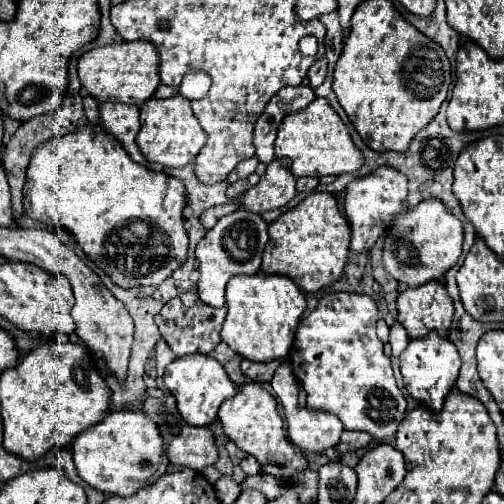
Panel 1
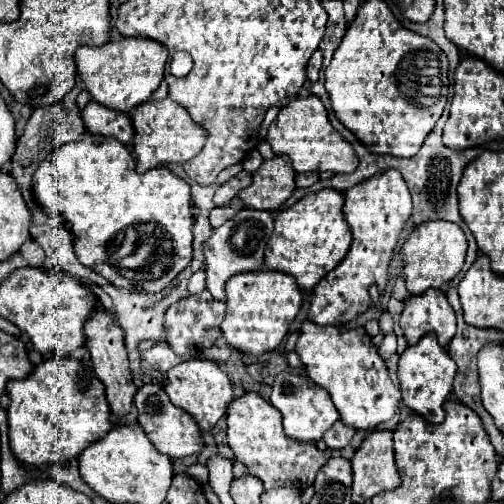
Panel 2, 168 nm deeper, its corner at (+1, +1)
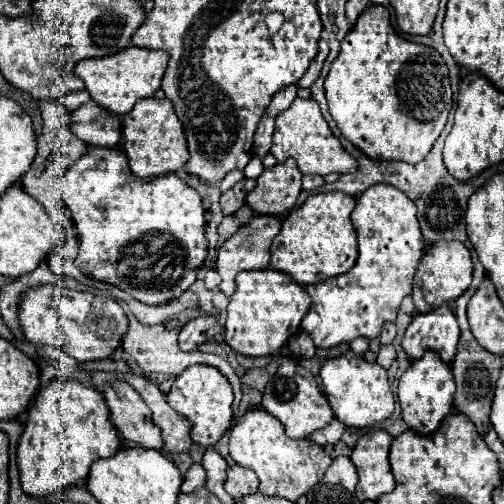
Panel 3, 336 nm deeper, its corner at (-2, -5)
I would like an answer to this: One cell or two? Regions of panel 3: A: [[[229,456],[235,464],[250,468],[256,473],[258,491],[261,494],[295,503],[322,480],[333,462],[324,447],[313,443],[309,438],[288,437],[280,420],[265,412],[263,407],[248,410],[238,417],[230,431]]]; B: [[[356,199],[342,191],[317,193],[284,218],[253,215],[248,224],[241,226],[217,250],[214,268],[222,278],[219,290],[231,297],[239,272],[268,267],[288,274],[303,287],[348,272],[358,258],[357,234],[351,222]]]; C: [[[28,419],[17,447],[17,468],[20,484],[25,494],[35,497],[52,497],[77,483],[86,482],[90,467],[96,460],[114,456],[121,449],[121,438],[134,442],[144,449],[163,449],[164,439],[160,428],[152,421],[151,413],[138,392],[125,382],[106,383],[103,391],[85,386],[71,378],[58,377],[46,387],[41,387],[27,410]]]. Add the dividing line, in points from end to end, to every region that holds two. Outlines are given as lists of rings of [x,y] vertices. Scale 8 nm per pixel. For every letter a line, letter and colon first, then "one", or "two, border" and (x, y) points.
A: one
B: two, border (282, 218), (281, 227), (271, 240), (269, 246), (269, 266)
C: two, border (102, 392), (110, 413), (110, 420), (121, 437)

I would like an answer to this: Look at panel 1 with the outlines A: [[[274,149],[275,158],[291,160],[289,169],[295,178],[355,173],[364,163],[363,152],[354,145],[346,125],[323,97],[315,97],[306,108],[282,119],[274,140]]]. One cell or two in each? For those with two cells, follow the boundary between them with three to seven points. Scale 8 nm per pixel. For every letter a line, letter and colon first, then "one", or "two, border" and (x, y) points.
A: one

